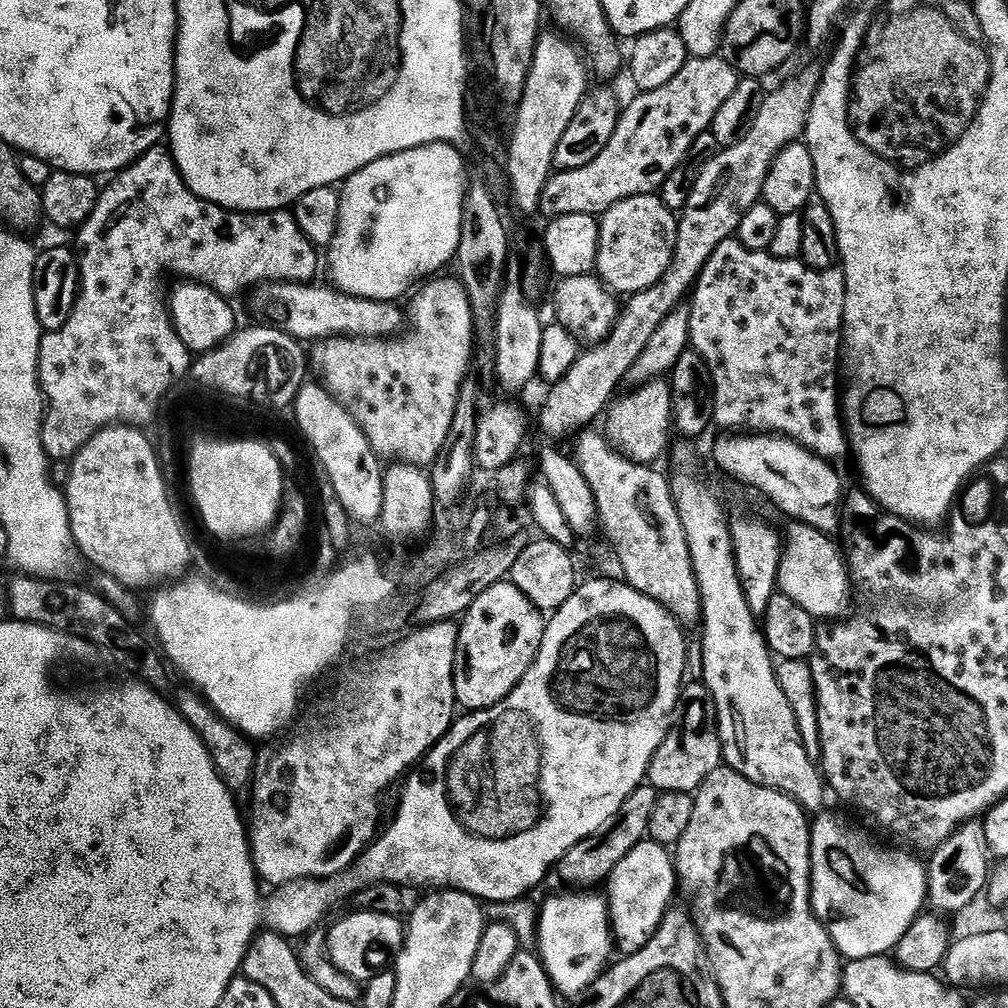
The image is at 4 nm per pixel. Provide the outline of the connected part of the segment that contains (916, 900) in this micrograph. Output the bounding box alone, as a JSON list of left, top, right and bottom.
[812,811,929,961]

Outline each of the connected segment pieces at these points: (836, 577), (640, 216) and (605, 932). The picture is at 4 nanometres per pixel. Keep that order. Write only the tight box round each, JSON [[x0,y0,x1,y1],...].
[[776,522,850,618],[595,195,677,294],[538,895,614,996]]

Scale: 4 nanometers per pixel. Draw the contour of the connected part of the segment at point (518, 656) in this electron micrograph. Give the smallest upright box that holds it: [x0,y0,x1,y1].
[453,582,546,711]

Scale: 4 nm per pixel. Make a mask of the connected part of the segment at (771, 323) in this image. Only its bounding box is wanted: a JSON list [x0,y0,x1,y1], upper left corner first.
[690,238,848,462]

